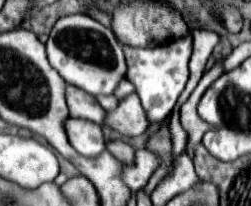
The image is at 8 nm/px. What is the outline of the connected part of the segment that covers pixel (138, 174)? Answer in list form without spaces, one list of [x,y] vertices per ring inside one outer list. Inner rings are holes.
[[[140,148],[134,152],[134,164],[126,164],[122,162],[122,182],[130,188],[130,190],[140,190],[142,186],[148,184],[148,178],[152,176],[152,172],[158,166],[158,158],[156,154],[152,154],[146,148]]]

